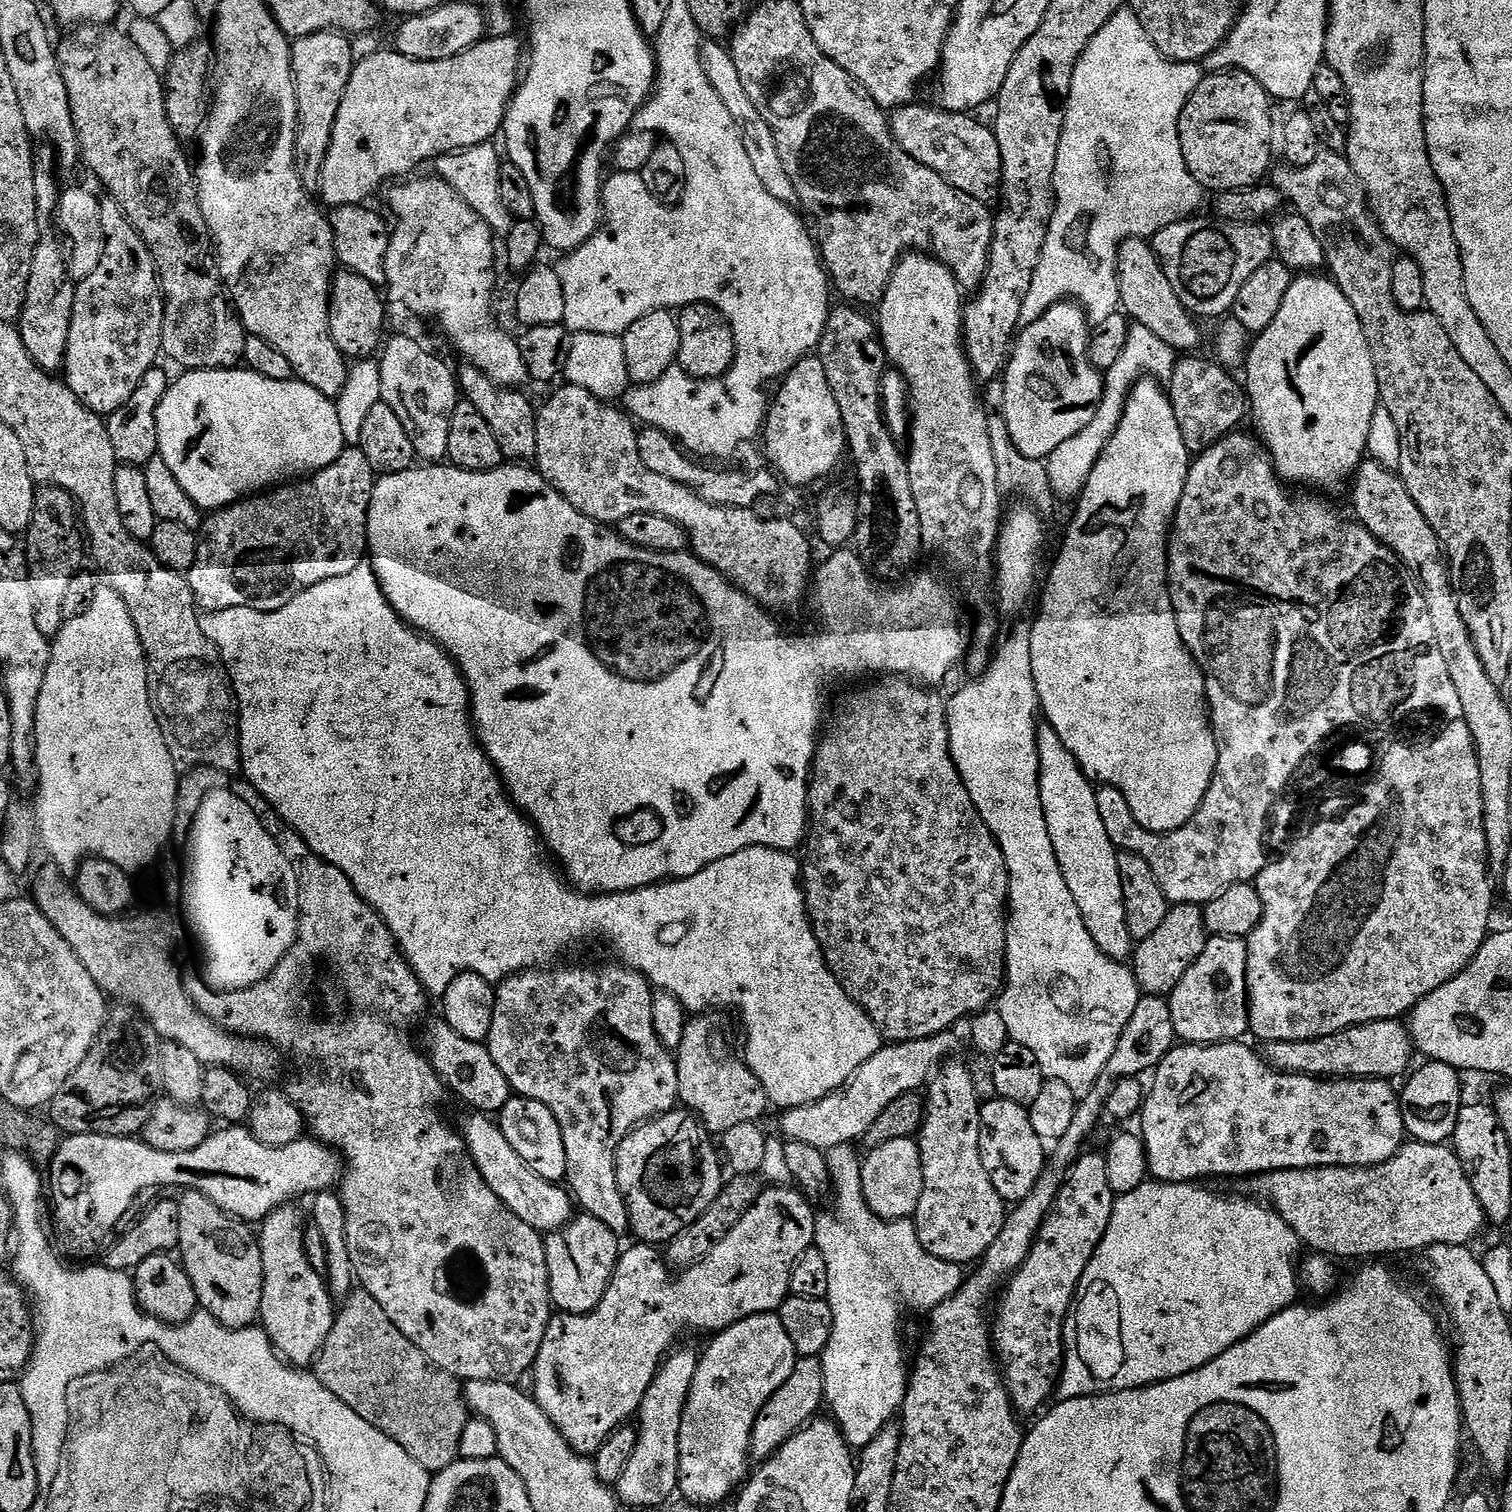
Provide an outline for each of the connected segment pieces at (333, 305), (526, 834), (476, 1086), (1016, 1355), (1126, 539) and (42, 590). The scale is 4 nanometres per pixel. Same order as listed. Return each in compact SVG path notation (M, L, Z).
M340 270L332 277L332 293L328 303L330 338L345 358L368 358L381 347L382 341L385 339L385 297L382 292L382 297L380 297L380 292L381 289L377 285L366 282L366 278L362 278L362 274Z
M365 562L358 566L354 566L354 570L350 570L350 574L342 574L338 578L326 578L326 582L318 582L318 586L310 586L302 594L298 594L293 600L286 602L286 606L282 606L273 612L259 612L258 610L250 610L249 608L231 608L230 610L222 610L221 612L204 612L200 625L206 634L206 638L210 638L216 643L216 649L219 650L222 662L228 668L229 678L232 679L232 688L236 691L236 703L240 705L240 768L242 769L242 773L244 772L245 778L264 795L265 802L268 803L286 823L288 823L287 827L304 839L306 846L315 856L321 856L326 863L338 866L338 870L342 870L342 874L346 874L346 878L350 878L350 882L354 886L354 890L357 894L360 895L382 919L384 919L386 926L392 931L392 936L396 939L397 944L400 945L400 950L404 953L404 958L407 960L409 966L411 966L412 973L420 979L420 987L424 989L429 997L443 997L445 990L450 984L454 982L456 978L465 974L481 976L483 980L487 980L489 984L496 986L499 985L501 980L507 980L508 977L515 976L518 972L544 970L549 966L555 965L557 961L559 961L556 959L558 959L567 948L572 948L575 944L582 943L583 940L605 940L605 942L612 947L613 954L620 959L617 961L619 961L623 967L633 972L641 972L643 976L648 979L653 989L661 992L669 992L670 995L676 996L678 1002L682 1002L682 1006L687 1008L689 1013L708 1014L713 1010L724 1010L720 1008L733 1008L734 1011L740 1012L741 1018L744 1019L744 1028L748 1031L748 1045L745 1046L744 1052L742 1048L742 1059L744 1063L748 1065L748 1068L756 1075L758 1082L762 1082L762 1086L768 1095L769 1105L776 1107L777 1104L780 1110L806 1106L807 1104L813 1104L822 1098L826 1098L834 1090L838 1090L842 1087L842 1085L860 1069L868 1058L874 1058L874 1054L878 1054L878 1050L882 1047L880 1032L874 1026L874 1022L871 1018L850 999L846 994L846 990L842 990L838 978L834 978L834 974L829 970L826 961L824 961L820 943L812 929L812 922L808 919L808 908L804 905L802 864L799 859L797 861L795 860L795 855L793 855L792 852L779 852L776 848L747 848L738 854L730 854L730 858L722 858L718 862L706 866L706 870L702 870L698 874L694 874L685 880L669 880L662 884L651 884L649 888L639 888L633 892L616 892L614 895L610 896L594 896L577 892L576 889L568 883L567 879L565 879L565 877L554 867L553 861L550 859L549 853L546 851L545 845L542 843L536 831L536 825L533 824L515 804L513 804L512 797L508 794L508 789L505 788L503 780L500 779L500 776L496 772L496 767L492 765L492 760L485 754L484 745L481 744L480 737L477 736L475 727L472 723L468 683L464 681L464 676L460 673L460 667L452 661L446 649L436 643L432 637L425 636L423 632L417 631L411 624L404 623L402 617L396 613L394 606L392 606L386 598L386 594L378 582L376 572L372 568L371 563Z
M437 1022L428 1032L428 1049L426 1048L428 1060L432 1063L432 1069L440 1075L440 1080L449 1093L452 1092L460 1100L469 1104L469 1109L480 1114L498 1114L506 1106L506 1102L512 1099L514 1093L510 1082L506 1082L506 1074L498 1070L494 1058L490 1058L490 1050L481 1042L470 1042L462 1038L462 1034L454 1034L450 1026L443 1022Z
M1085 1151L1068 1169L1058 1198L1050 1214L1044 1219L1044 1225L1036 1235L1036 1241L1026 1262L1022 1262L1022 1266L999 1293L998 1303L994 1308L992 1338L996 1359L1002 1369L1004 1384L1008 1388L1008 1397L1011 1398L1017 1413L1039 1413L1057 1391L1060 1372L1064 1368L1064 1323L1072 1309L1072 1301L1076 1299L1082 1274L1086 1274L1086 1266L1090 1266L1090 1258L1094 1258L1094 1250L1098 1250L1106 1234L1106 1226L1110 1226L1116 1198L1116 1193L1110 1190L1110 1182L1106 1175L1106 1158L1099 1151Z
M1155 378L1139 380L1128 395L1126 410L1122 414L1122 422L1118 422L1118 430L1114 430L1114 438L1110 438L1104 447L1104 453L1100 455L1083 492L1075 501L1076 513L1064 532L1064 545L1052 564L1052 573L1049 576L1047 573L1042 588L1044 601L1040 604L1040 617L1032 624L1030 640L1034 686L1038 690L1043 719L1048 719L1045 720L1047 727L1054 729L1058 738L1062 738L1062 746L1074 754L1078 766L1082 766L1089 780L1100 786L1118 789L1126 798L1136 821L1146 831L1161 834L1178 830L1195 816L1204 801L1206 790L1212 784L1218 762L1218 746L1210 723L1204 675L1178 634L1178 622L1174 618L1172 595L1168 589L1168 537L1176 518L1178 502L1182 498L1182 490L1186 486L1189 463L1190 453L1186 450L1186 442L1182 442L1182 430L1178 430L1178 418L1174 418L1174 406L1165 385Z
M44 486L37 491L34 502L34 518L30 522L26 533L26 555L28 557L28 581L30 582L30 594L34 597L34 622L38 622L38 630L49 638L58 635L64 625L62 614L62 601L70 587L70 578L85 567L86 560L86 536L82 531L82 520L78 515L75 498L65 488Z

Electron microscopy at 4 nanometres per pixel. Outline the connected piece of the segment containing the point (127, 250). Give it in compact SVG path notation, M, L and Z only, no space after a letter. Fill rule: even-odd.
M100 200L100 225L104 231L102 262L98 262L93 272L76 284L74 314L70 318L70 338L66 344L62 379L91 412L98 412L107 418L130 402L130 394L138 390L138 382L142 382L148 371L157 367L159 360L156 359L161 359L164 347L164 293L152 252L116 200Z

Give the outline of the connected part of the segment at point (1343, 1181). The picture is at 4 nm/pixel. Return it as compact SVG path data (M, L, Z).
M1408 1142L1400 1149L1394 1158L1390 1158L1385 1164L1375 1164L1369 1168L1295 1168L1294 1170L1282 1170L1281 1172L1265 1172L1261 1175L1251 1177L1247 1181L1247 1195L1252 1198L1259 1198L1265 1205L1271 1207L1273 1212L1278 1213L1291 1228L1298 1234L1301 1245L1312 1247L1313 1253L1337 1258L1341 1256L1344 1260L1356 1260L1359 1256L1364 1258L1388 1258L1395 1252L1416 1252L1423 1253L1426 1248L1433 1248L1436 1244L1446 1246L1468 1246L1472 1239L1486 1228L1486 1219L1482 1210L1482 1202L1474 1194L1470 1187L1470 1178L1466 1178L1466 1170L1462 1170L1462 1162L1456 1157L1455 1151L1444 1144L1426 1144L1423 1142Z

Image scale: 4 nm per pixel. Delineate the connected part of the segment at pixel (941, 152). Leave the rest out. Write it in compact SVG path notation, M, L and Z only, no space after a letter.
M921 102L905 104L891 113L892 137L914 158L922 162L947 184L992 206L1002 196L1002 150L991 127L979 124L975 115L966 112L946 112L939 106L927 108Z

